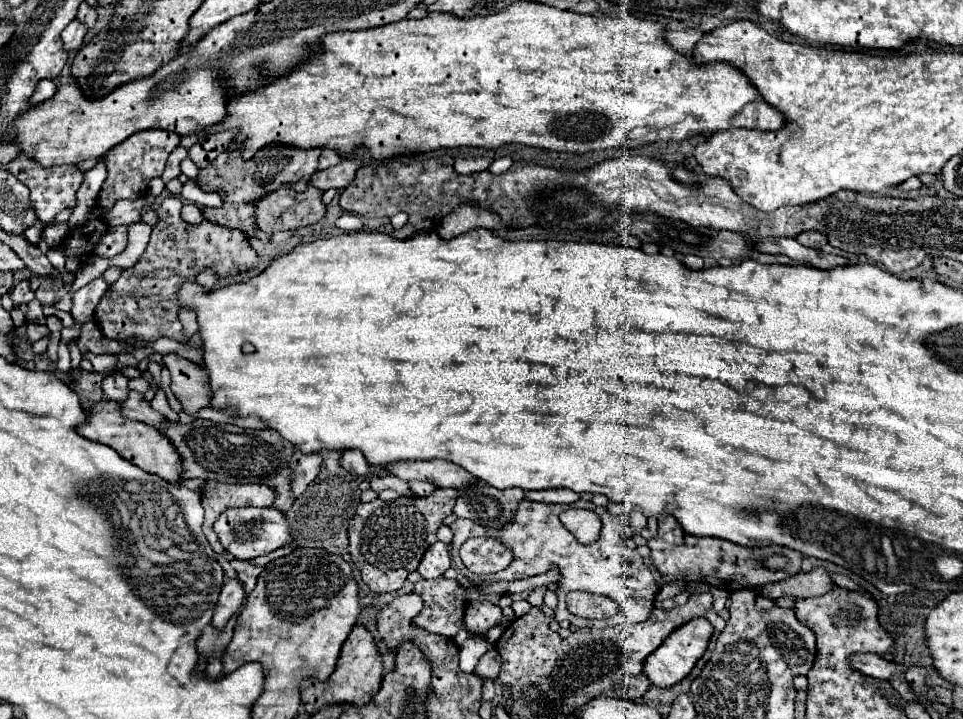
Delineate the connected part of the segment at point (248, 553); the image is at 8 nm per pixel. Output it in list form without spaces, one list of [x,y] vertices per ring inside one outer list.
[[[244,507],[224,511],[214,523],[214,533],[218,535],[224,549],[236,559],[256,559],[260,555],[268,555],[270,551],[292,541],[290,523],[284,513],[274,507]]]

